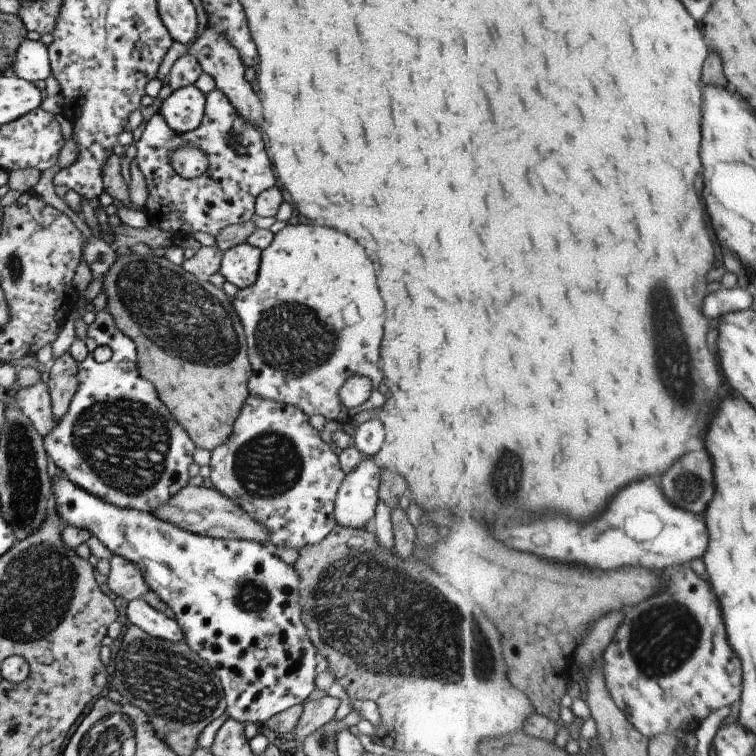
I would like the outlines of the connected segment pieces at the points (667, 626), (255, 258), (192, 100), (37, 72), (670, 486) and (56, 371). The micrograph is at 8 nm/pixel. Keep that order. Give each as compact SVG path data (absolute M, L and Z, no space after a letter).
M690 562L671 565L665 574L667 582L671 582L669 590L657 590L657 594L646 595L645 598L649 600L629 608L629 616L625 616L625 622L619 626L619 632L603 656L605 678L611 696L617 706L625 711L631 724L649 738L663 733L677 734L687 728L694 729L714 710L739 702L743 692L741 660L727 640L723 610L713 586L693 572Z
M245 242L222 252L218 274L238 290L249 287L256 278L260 251Z
M190 85L172 91L162 101L157 113L173 133L187 133L199 127L204 109L204 95Z
M24 39L12 57L8 73L31 83L44 80L50 74L47 46Z
M707 450L691 452L663 476L663 490L671 504L703 514L715 496L713 460Z
M66 351L62 356L51 360L47 366L49 380L46 386L50 397L50 412L55 423L65 415L69 402L77 391L77 364Z

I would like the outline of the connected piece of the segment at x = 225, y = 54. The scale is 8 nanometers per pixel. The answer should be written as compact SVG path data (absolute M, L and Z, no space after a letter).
M206 22L201 35L191 44L185 45L186 55L193 56L202 72L211 76L214 88L219 90L228 100L239 118L243 118L254 127L261 124L261 104L251 89L250 83L245 80L245 66L240 60L237 50L229 45L229 42L217 30Z

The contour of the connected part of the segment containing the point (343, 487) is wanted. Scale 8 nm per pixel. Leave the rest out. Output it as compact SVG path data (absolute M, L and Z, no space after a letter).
M361 455L360 464L344 474L334 501L333 517L337 525L353 529L371 527L382 472L376 460Z

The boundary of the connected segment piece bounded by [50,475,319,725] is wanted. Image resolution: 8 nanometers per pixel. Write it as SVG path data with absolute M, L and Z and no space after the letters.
M64 475L59 478L50 479L50 488L52 490L52 500L54 502L54 511L62 526L73 526L75 529L84 529L89 535L97 538L97 541L111 555L119 556L125 561L131 562L141 574L147 589L154 592L167 608L173 611L173 619L178 624L183 633L184 642L190 650L193 650L208 666L212 669L215 677L219 680L220 688L223 692L226 710L224 713L232 720L239 723L256 723L257 725L265 724L269 718L285 711L287 708L297 704L303 704L303 700L313 690L313 679L315 678L315 666L319 659L316 651L313 649L311 642L306 634L306 629L300 620L300 609L298 606L298 585L297 574L293 571L292 566L287 566L279 558L273 555L272 548L268 544L261 544L250 541L237 541L234 539L213 539L205 535L195 535L190 531L179 529L177 526L157 519L153 513L137 511L136 509L127 509L115 507L109 501L104 501L101 497L91 495L89 492L77 487L70 482Z

